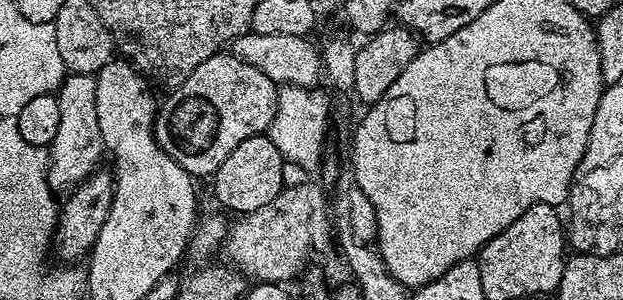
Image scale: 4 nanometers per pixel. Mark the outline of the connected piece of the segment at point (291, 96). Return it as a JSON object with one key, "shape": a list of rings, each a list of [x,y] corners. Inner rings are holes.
{"shape":[[[285,85],[283,88],[279,90],[276,94],[276,114],[274,115],[272,121],[268,124],[268,128],[266,130],[266,136],[274,143],[274,147],[278,147],[278,151],[284,157],[285,162],[289,166],[297,165],[300,169],[312,169],[312,171],[319,170],[320,163],[324,159],[324,155],[326,152],[326,146],[324,146],[324,136],[327,135],[329,129],[330,133],[330,121],[328,125],[328,97],[326,94],[320,90],[320,87],[305,87],[303,85]]]}

